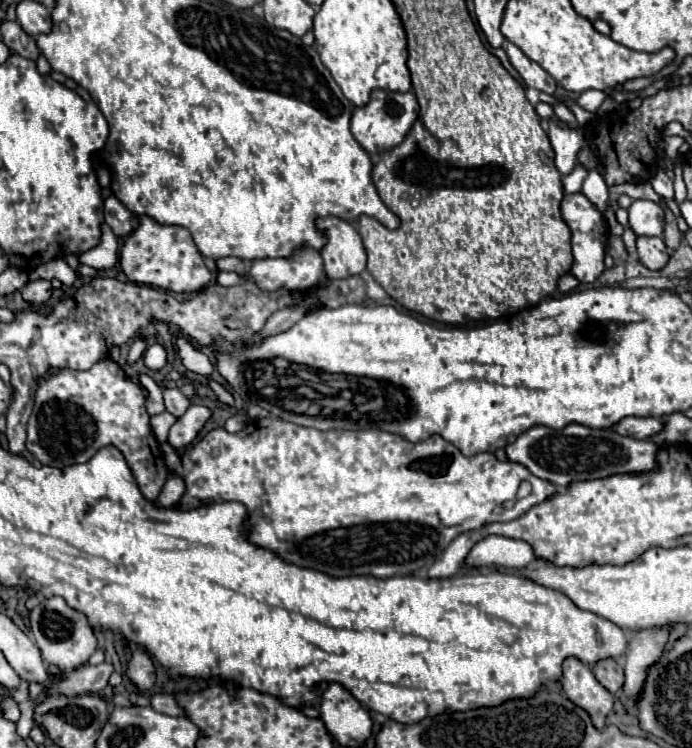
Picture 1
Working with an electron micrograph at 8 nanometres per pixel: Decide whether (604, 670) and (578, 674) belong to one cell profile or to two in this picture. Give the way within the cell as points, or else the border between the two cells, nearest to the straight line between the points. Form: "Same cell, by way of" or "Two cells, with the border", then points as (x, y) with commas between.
Two cells, with the border (592, 668), (595, 679), (609, 693), (615, 695)

